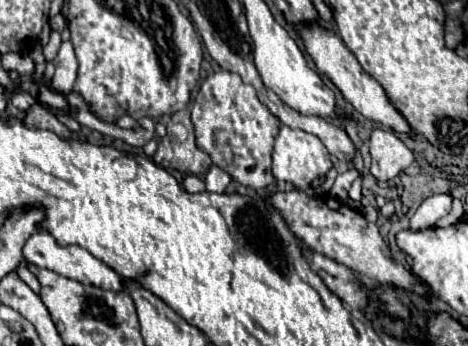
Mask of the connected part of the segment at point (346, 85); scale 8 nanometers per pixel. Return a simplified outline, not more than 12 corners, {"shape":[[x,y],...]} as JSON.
{"shape":[[297,25],[317,69],[361,115],[395,133],[407,119],[341,37]]}

